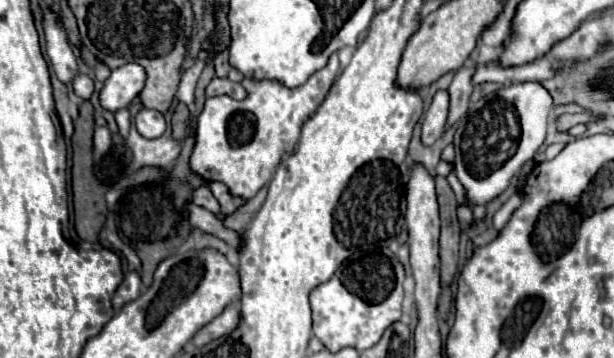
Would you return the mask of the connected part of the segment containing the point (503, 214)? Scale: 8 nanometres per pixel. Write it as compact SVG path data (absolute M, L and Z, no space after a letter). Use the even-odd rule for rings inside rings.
M514 194L514 196L510 196L510 200L494 214L494 218L492 218L492 224L494 224L494 228L496 230L502 230L504 228L504 224L508 222L508 218L510 218L510 214L518 208L518 204L520 204L520 196L518 194Z

